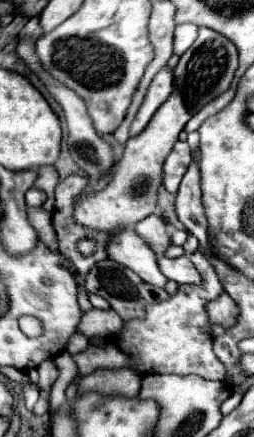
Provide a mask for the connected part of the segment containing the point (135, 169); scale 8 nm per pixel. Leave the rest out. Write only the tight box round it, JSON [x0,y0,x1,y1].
[74,27,238,233]

